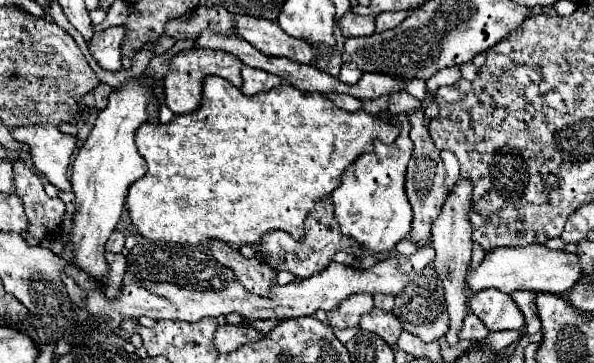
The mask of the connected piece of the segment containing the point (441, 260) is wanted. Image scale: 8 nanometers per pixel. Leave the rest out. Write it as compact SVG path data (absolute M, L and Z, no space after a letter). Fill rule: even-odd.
M459 179L455 185L453 185L453 191L447 195L445 203L441 205L441 211L439 211L439 217L433 221L433 227L431 227L431 241L433 241L433 247L435 247L435 265L437 269L441 271L441 281L443 281L443 287L445 287L445 299L447 299L447 311L449 311L449 317L451 317L451 327L449 327L449 333L445 335L445 339L455 345L459 341L457 337L457 331L461 329L461 323L463 323L463 317L467 315L467 287L465 287L465 273L467 273L467 267L471 263L471 247L473 247L473 239L471 239L471 231L473 231L473 225L469 221L469 211L471 211L471 193L473 193L473 185L469 183L469 179Z

